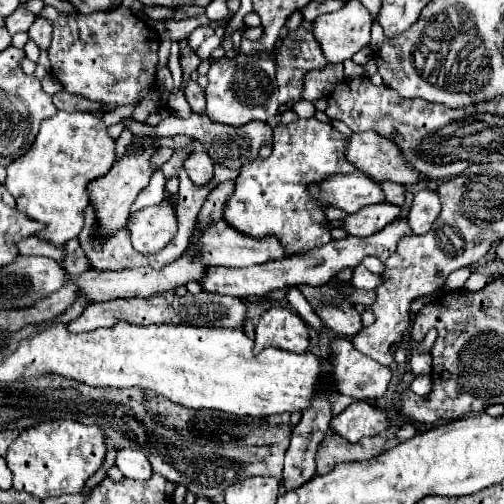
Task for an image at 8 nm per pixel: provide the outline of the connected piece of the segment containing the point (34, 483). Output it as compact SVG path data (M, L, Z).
M46 420L24 430L8 448L6 462L14 474L14 488L38 498L48 498L50 492L80 492L88 478L102 466L106 456L106 436L98 426L86 426L76 420Z

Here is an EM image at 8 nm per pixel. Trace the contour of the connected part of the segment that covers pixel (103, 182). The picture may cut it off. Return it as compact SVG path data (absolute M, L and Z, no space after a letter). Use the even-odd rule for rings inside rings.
M144 146L144 150L140 154L126 152L124 158L116 160L114 166L102 178L96 178L94 182L90 182L90 186L88 186L88 190L90 190L90 202L94 204L102 236L110 236L116 230L120 230L120 228L126 226L126 222L130 218L130 206L134 204L136 196L148 186L150 174L154 174L154 170L156 170L152 166L152 162L150 162L150 158L152 158L154 152L156 152L156 146Z

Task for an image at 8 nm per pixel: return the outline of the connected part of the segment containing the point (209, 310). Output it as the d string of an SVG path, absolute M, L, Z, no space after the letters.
M156 294L150 298L116 298L110 302L94 302L90 304L80 318L72 320L68 328L72 332L86 332L96 328L108 328L114 326L118 320L130 322L130 324L190 324L190 326L222 326L222 328L236 328L246 322L246 306L240 298L224 296L224 294Z

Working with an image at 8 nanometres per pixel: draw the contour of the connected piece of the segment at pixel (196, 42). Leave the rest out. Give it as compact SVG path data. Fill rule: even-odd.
M200 26L200 28L196 28L192 34L190 34L190 46L192 46L192 50L196 50L196 46L200 46L208 36L212 36L214 34L214 28L210 28L210 26Z

